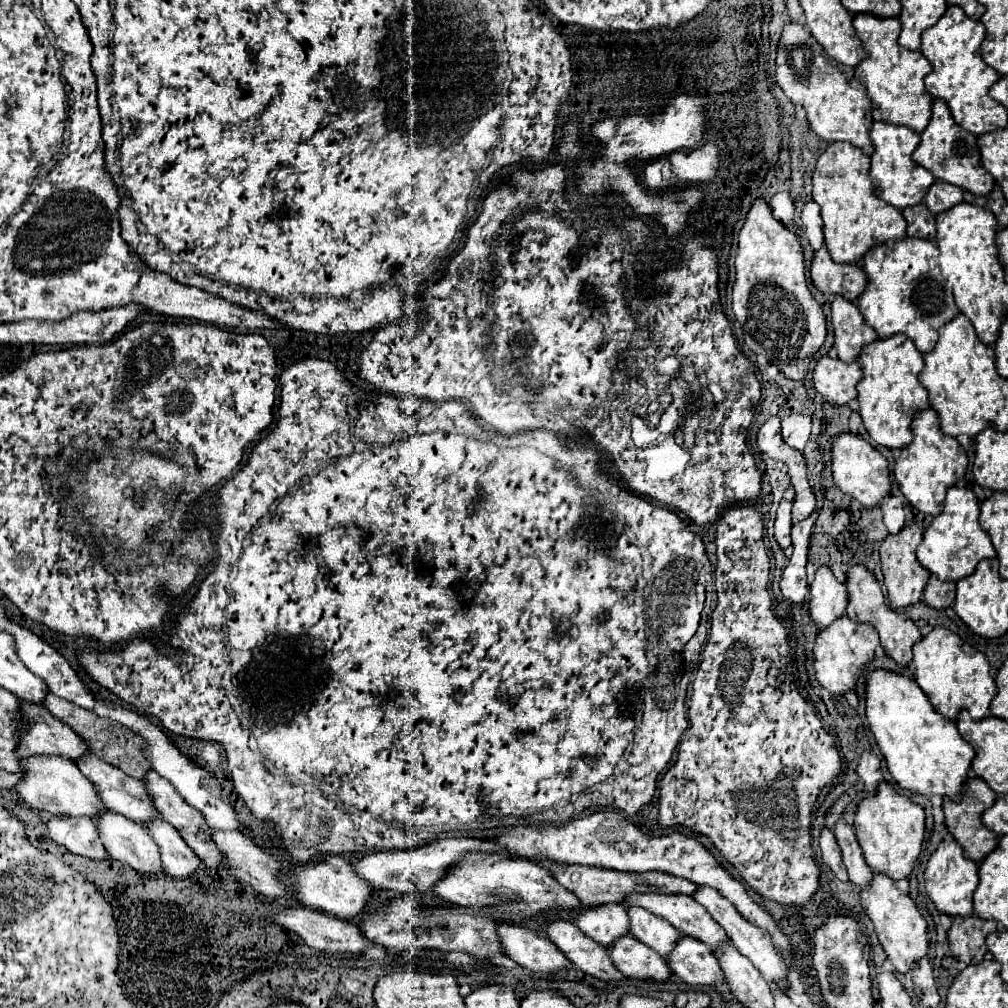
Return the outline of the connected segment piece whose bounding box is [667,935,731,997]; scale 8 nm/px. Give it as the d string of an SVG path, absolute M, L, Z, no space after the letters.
M681 935L673 951L667 955L667 965L673 975L677 975L687 985L713 987L723 997L731 997L725 989L723 973L713 957L713 951L699 939Z

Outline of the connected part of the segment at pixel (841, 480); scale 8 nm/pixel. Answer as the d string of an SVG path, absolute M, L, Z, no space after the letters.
M839 433L833 439L831 471L833 471L835 485L843 493L855 497L863 507L879 505L881 499L885 495L889 495L889 491L891 491L887 459L873 445L869 445L861 435L855 435L855 433Z

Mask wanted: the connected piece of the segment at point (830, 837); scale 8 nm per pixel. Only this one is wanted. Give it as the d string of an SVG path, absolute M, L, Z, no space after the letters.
M827 827L821 829L819 845L821 845L821 855L823 855L825 865L831 867L831 871L835 873L837 879L841 879L841 881L849 881L849 879L847 879L847 869L845 869L845 865L843 865L843 861L841 861L839 845L837 845L835 835L831 833L831 829L827 829Z

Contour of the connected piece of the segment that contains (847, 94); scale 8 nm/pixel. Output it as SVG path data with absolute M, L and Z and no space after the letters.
M787 23L783 27L783 33L777 43L777 59L775 59L777 71L777 85L783 89L783 93L789 97L793 105L801 105L807 111L807 121L811 125L811 131L827 141L847 141L855 147L859 147L865 155L873 153L871 141L869 141L869 125L871 119L871 103L863 87L847 73L845 69L829 63L823 57L821 45L813 41L813 35L809 29L801 23Z

